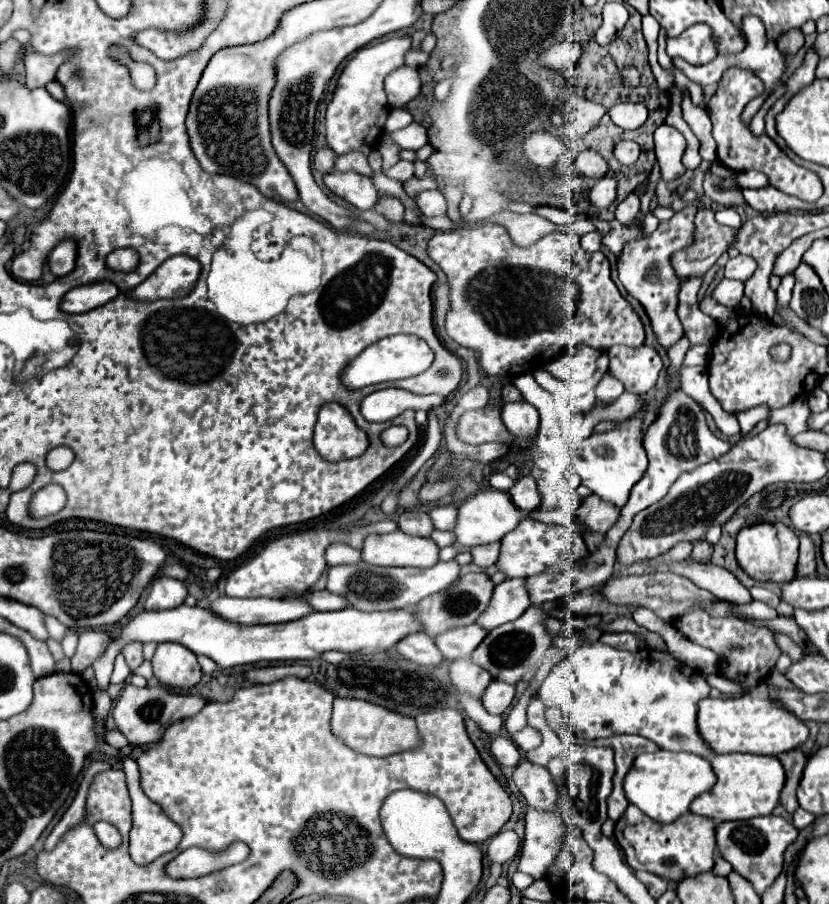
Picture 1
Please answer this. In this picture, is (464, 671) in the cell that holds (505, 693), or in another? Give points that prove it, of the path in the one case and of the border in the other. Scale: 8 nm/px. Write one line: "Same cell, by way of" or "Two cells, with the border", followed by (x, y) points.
Two cells, with the border (481, 700), (482, 697), (485, 695), (485, 690), (488, 688), (488, 685), (491, 684), (493, 680)

